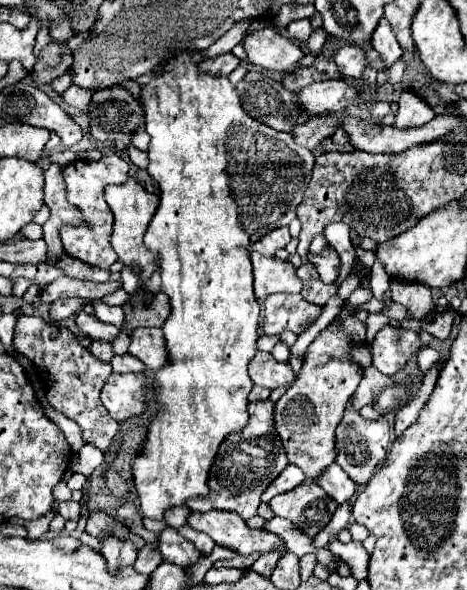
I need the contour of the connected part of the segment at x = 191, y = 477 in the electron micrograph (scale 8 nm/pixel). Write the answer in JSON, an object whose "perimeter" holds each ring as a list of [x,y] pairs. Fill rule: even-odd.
{"perimeter":[[[185,51],[185,53],[175,55],[173,59],[169,59],[161,65],[159,75],[151,83],[141,87],[141,95],[139,95],[139,101],[145,109],[145,119],[147,119],[145,129],[151,135],[149,153],[147,153],[151,163],[149,163],[147,171],[159,183],[159,189],[161,189],[161,203],[157,207],[155,217],[151,219],[151,223],[147,227],[145,245],[151,247],[151,251],[159,253],[159,265],[163,267],[163,293],[169,295],[171,307],[173,307],[173,313],[171,313],[171,317],[167,319],[167,323],[163,327],[165,341],[167,341],[167,351],[169,351],[169,365],[165,365],[163,369],[159,369],[155,373],[155,379],[159,383],[157,399],[161,403],[161,411],[155,415],[155,419],[149,425],[147,443],[143,447],[143,453],[133,461],[133,477],[135,477],[135,489],[139,493],[139,501],[141,501],[141,511],[149,519],[163,519],[163,513],[169,507],[185,505],[185,501],[189,497],[203,497],[205,493],[209,493],[207,477],[209,477],[209,467],[211,467],[211,463],[217,455],[217,447],[221,445],[225,435],[229,435],[231,431],[239,431],[247,423],[247,403],[249,403],[247,395],[253,387],[253,383],[247,375],[247,365],[257,353],[259,311],[261,311],[257,299],[253,297],[253,273],[251,273],[251,259],[249,259],[247,245],[255,243],[265,233],[269,233],[277,227],[289,225],[295,219],[295,209],[303,199],[303,193],[305,193],[305,189],[309,185],[309,179],[311,179],[311,169],[315,165],[313,153],[305,151],[305,147],[297,147],[297,143],[293,143],[291,133],[275,131],[271,127],[265,127],[257,119],[249,117],[241,107],[241,99],[239,99],[239,93],[237,93],[235,85],[229,83],[227,77],[219,77],[219,75],[199,71],[201,61],[203,61],[201,51]]]}

